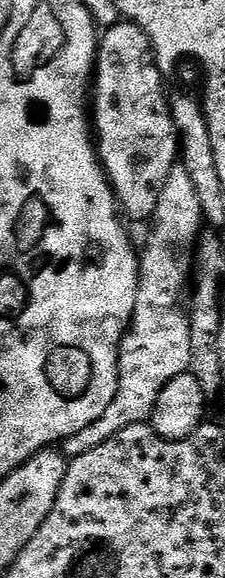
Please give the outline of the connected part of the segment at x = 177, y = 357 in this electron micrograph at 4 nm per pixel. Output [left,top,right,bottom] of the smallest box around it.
[61,166,205,461]

